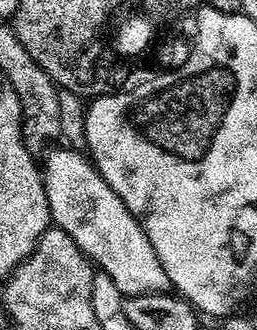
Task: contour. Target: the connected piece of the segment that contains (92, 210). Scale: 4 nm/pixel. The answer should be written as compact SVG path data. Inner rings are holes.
M50 150L43 159L43 182L52 222L58 223L58 228L73 239L73 246L115 281L122 296L168 292L171 284L167 273L137 216L127 209L82 152L81 156L77 151L57 150Z

